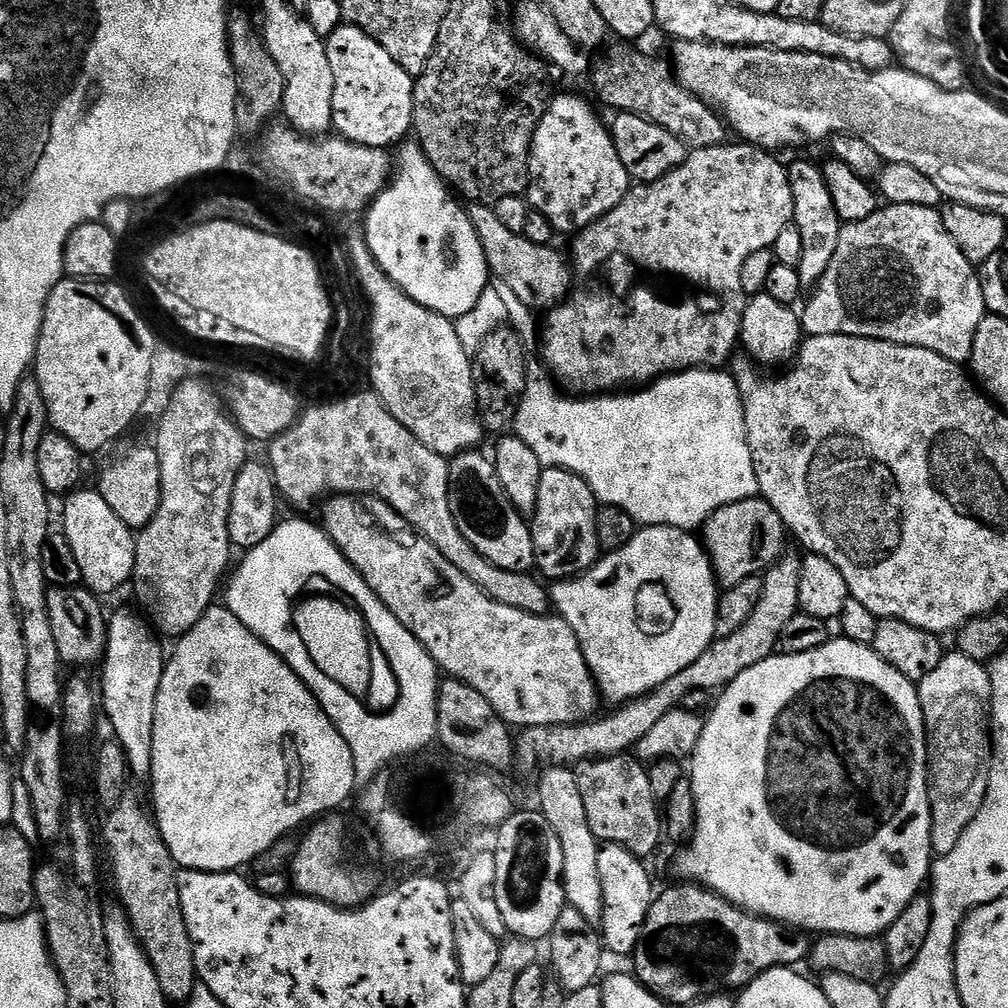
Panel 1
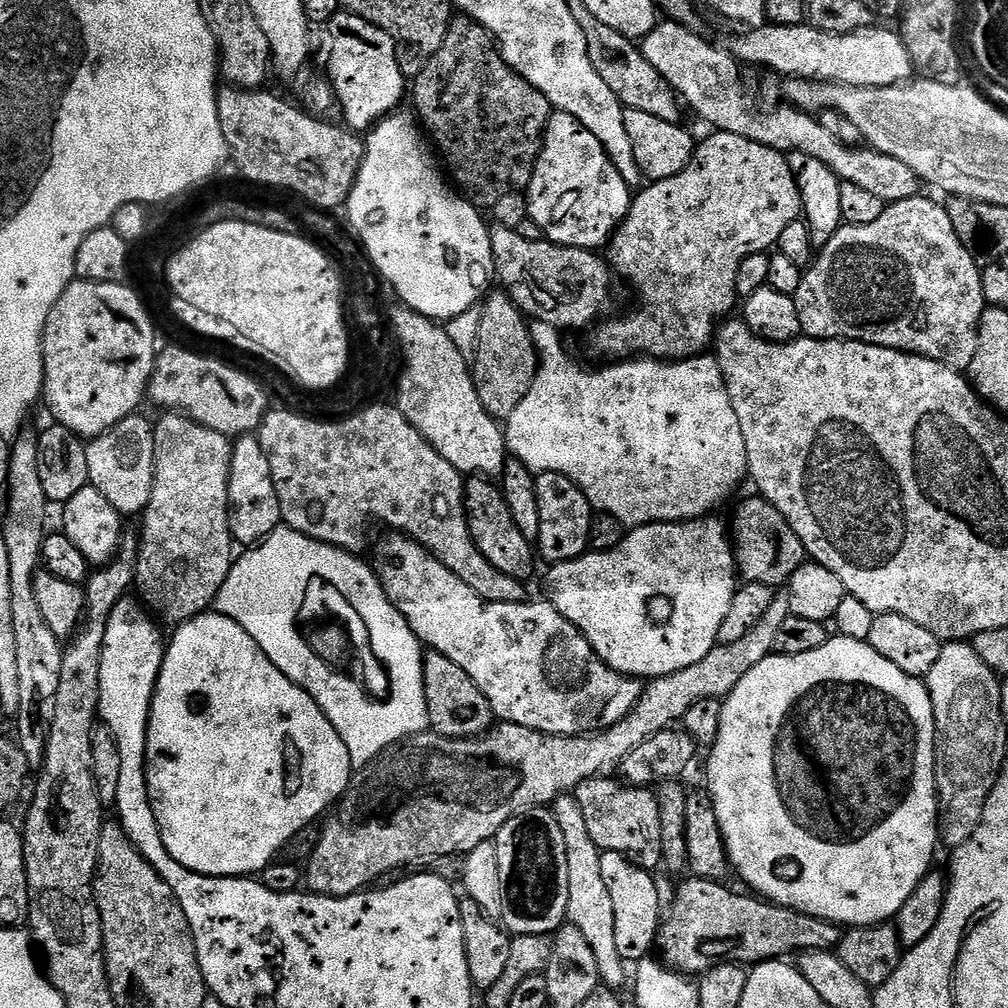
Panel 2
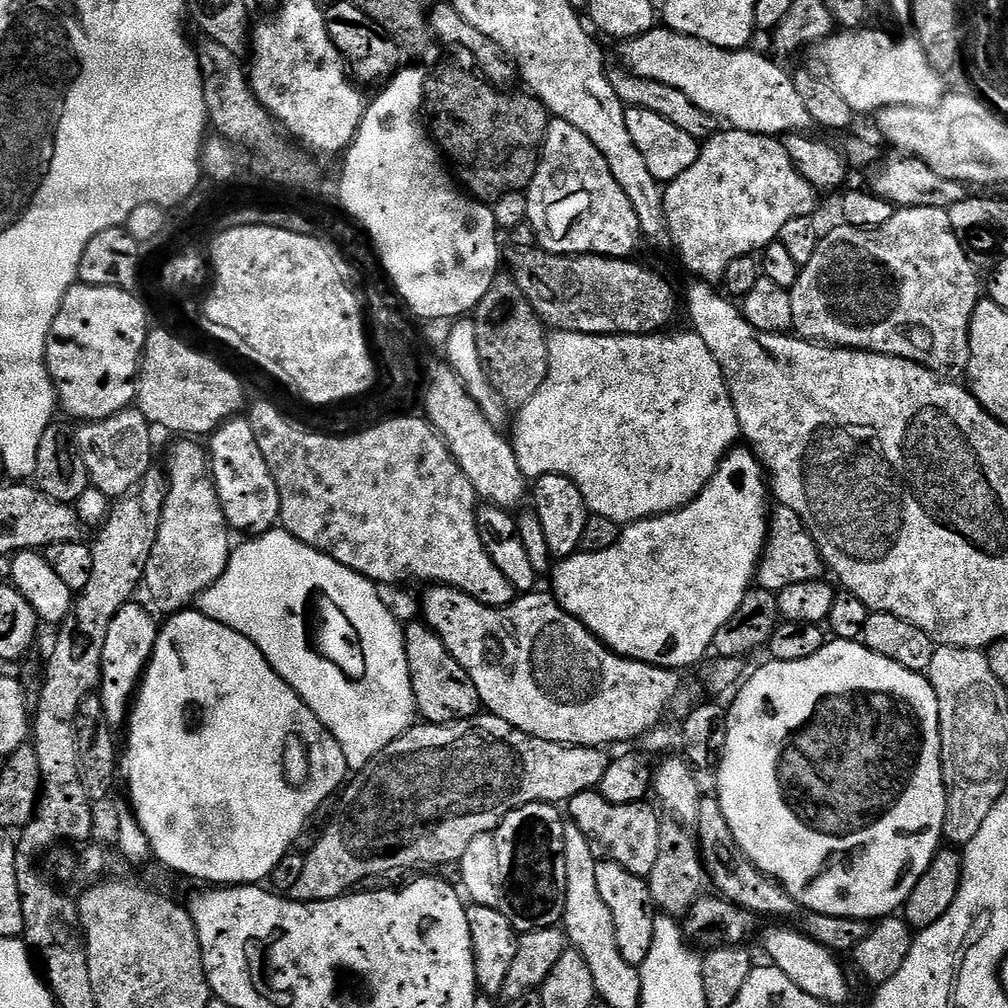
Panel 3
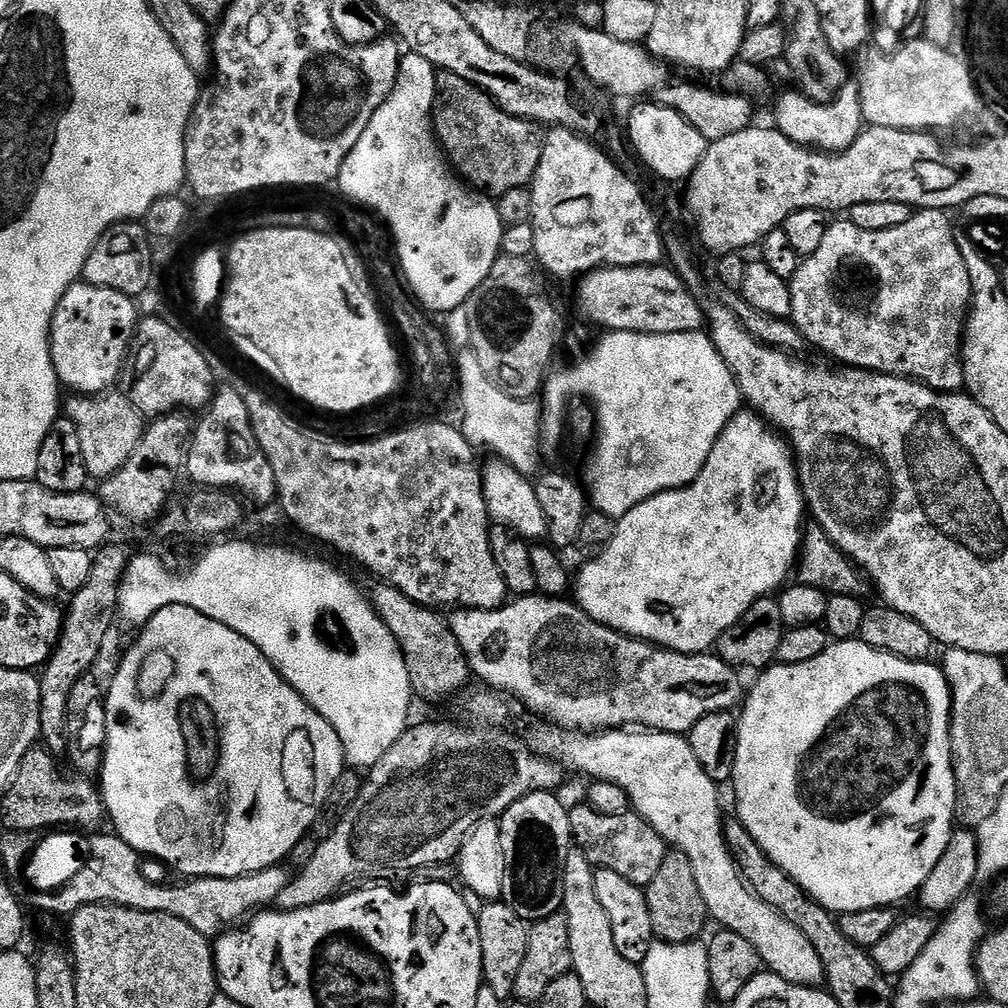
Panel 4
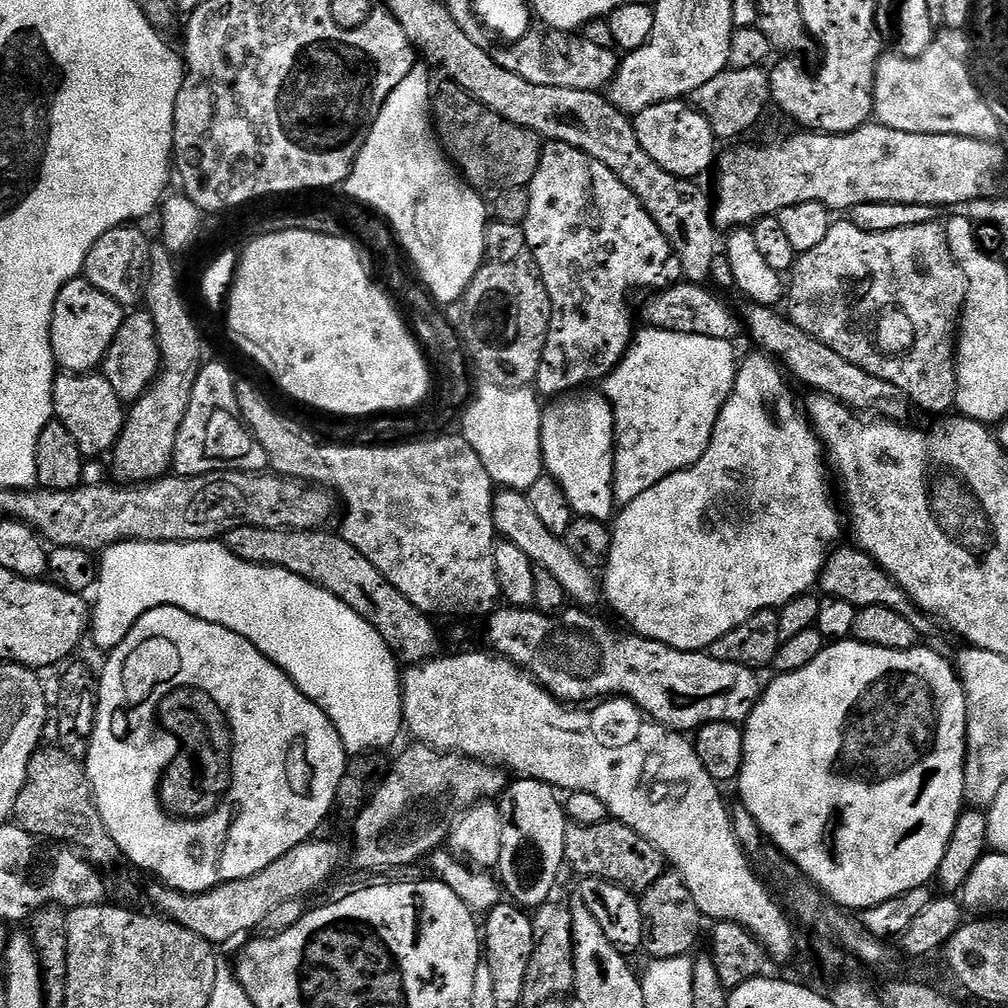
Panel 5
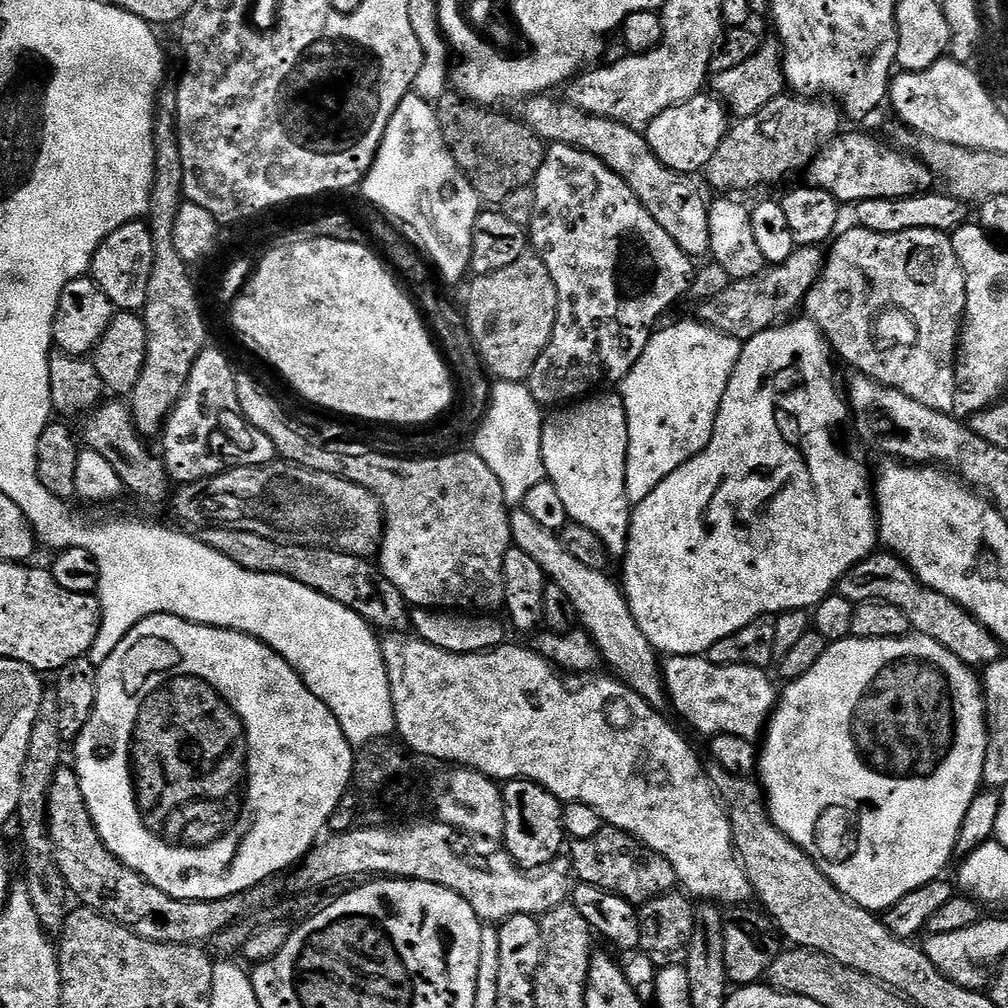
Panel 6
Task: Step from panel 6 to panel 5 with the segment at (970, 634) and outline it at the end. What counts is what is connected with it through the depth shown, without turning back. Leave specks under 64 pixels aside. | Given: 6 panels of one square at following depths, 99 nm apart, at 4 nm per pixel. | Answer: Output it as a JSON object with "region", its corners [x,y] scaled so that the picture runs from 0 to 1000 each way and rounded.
{"region":[[[848,542],[833,543],[826,543],[821,549],[821,557],[813,566],[812,583],[818,592],[834,594],[850,605],[859,601],[879,601],[879,605],[891,605],[891,609],[895,609],[895,613],[899,613],[899,617],[903,617],[903,621],[907,621],[907,625],[917,633],[921,633],[931,623],[930,616],[920,607],[916,607],[897,588],[895,581],[891,581],[891,577],[887,577],[887,573],[883,573],[883,569],[879,569],[879,565],[875,565],[875,562],[867,558],[867,554],[863,554],[863,550]]]}

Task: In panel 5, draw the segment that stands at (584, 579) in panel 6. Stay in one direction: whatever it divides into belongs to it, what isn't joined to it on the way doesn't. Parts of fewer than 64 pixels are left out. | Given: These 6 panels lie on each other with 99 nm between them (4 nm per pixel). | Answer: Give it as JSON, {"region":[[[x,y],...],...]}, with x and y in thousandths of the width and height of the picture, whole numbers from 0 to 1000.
{"region":[[[507,486],[493,487],[488,493],[488,509],[493,529],[499,535],[510,538],[510,542],[514,542],[518,550],[528,555],[529,560],[546,565],[546,569],[554,573],[558,585],[562,585],[564,596],[568,600],[579,605],[587,605],[590,604],[591,598],[596,598],[597,579],[592,568],[577,558],[573,558],[573,554],[569,554],[569,550],[560,540],[557,533],[546,530],[546,526],[542,526],[542,521],[535,516],[530,502],[526,502],[521,489]]]}

